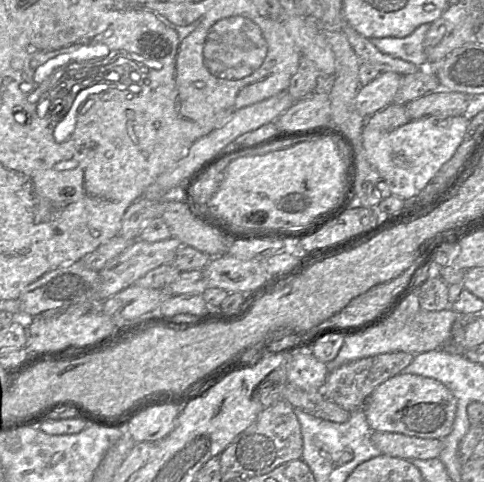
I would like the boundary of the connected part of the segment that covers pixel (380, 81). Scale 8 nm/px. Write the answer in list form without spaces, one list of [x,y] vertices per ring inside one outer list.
[[[391,71],[381,72],[368,84],[361,85],[354,99],[356,110],[368,118],[392,104],[402,76]]]

